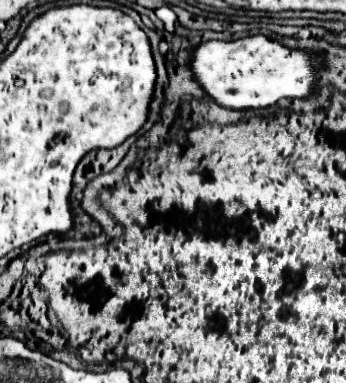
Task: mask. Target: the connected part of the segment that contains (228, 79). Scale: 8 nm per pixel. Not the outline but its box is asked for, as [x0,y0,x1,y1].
[192,34,326,108]

